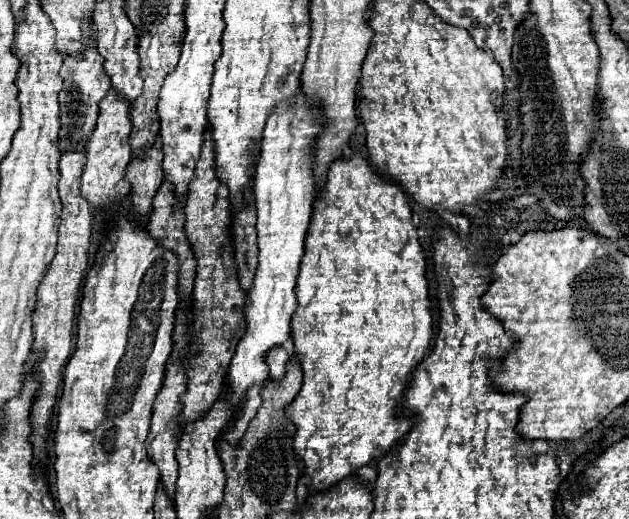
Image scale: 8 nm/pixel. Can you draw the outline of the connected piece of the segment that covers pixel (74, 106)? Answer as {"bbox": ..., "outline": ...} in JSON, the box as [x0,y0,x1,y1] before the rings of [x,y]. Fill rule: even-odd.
{"bbox":[58,43,110,153],"outline":[[[90,43],[86,47],[86,51],[82,53],[82,57],[64,57],[62,69],[60,69],[60,77],[64,81],[62,91],[58,93],[58,101],[60,101],[60,139],[58,139],[58,149],[60,153],[68,153],[68,151],[78,151],[82,147],[88,145],[88,139],[96,127],[96,119],[98,119],[98,103],[106,97],[106,93],[110,91],[110,77],[104,73],[102,67],[102,57],[96,51],[96,43]]]}

